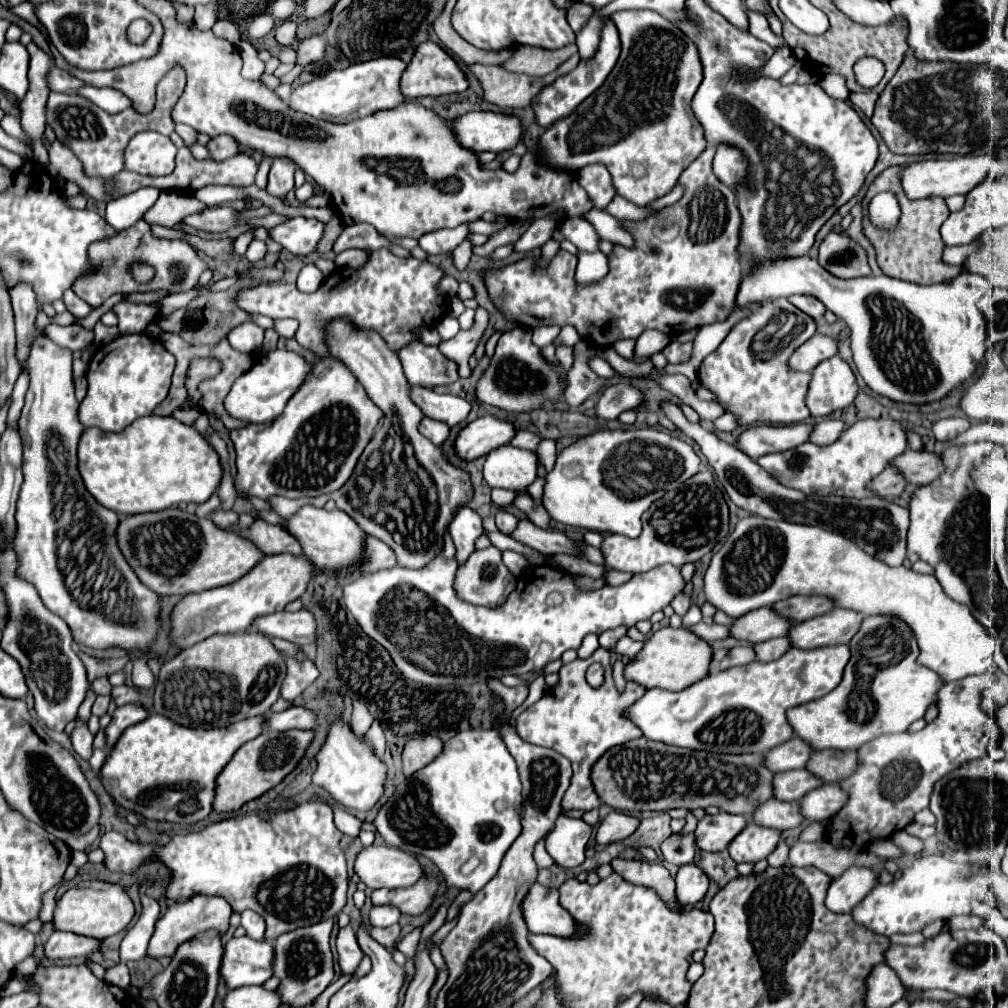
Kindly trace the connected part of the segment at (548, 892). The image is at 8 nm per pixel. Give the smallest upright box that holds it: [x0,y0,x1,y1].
[523,885,581,937]

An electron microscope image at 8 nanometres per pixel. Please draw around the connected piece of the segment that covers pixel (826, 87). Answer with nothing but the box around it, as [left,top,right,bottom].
[819,75,849,101]

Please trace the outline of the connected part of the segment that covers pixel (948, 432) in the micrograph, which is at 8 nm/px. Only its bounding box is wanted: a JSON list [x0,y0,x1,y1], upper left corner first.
[935,417,971,441]

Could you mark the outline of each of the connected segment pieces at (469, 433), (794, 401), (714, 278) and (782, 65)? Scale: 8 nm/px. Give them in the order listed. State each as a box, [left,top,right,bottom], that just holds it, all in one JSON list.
[[453,415,515,461],[699,299,815,427],[485,145,743,347],[761,45,797,77]]

